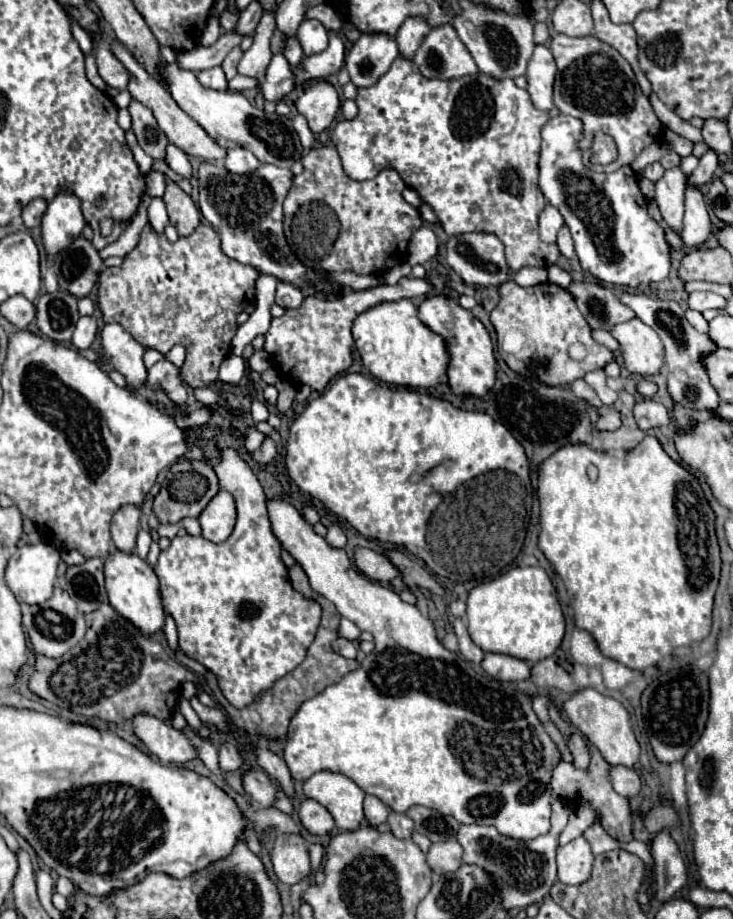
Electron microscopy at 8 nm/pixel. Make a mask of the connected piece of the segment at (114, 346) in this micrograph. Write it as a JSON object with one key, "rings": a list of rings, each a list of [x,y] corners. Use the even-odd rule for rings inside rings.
{"rings":[[[106,323],[100,331],[102,339],[102,357],[120,371],[132,387],[138,387],[146,381],[146,367],[142,363],[144,347],[122,329],[118,323]]]}

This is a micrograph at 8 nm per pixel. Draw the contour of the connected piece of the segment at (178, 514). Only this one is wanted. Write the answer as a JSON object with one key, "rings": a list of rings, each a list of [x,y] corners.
{"rings":[[[168,497],[166,499],[168,503],[168,511],[162,511],[162,507],[158,505],[156,507],[156,515],[160,519],[160,523],[180,523],[184,517],[198,517],[200,515],[200,507],[198,505],[188,505],[188,503],[182,503],[178,505],[178,501],[174,501],[174,497]]]}

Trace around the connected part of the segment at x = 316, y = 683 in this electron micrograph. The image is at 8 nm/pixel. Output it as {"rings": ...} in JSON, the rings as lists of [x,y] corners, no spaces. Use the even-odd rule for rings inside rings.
{"rings":[[[294,565],[294,567],[290,569],[290,581],[292,581],[292,587],[294,587],[296,591],[300,591],[304,597],[316,599],[316,601],[322,605],[322,623],[320,623],[320,627],[318,627],[318,633],[316,633],[314,643],[308,647],[308,655],[306,655],[306,659],[304,659],[304,665],[296,667],[296,669],[294,669],[292,673],[288,673],[286,677],[278,679],[270,689],[266,689],[266,693],[262,693],[262,695],[258,697],[258,701],[254,701],[252,705],[246,705],[246,709],[234,709],[224,697],[220,697],[220,689],[218,689],[218,685],[216,685],[216,677],[214,677],[210,671],[204,675],[206,683],[208,683],[210,689],[214,691],[216,701],[226,709],[226,713],[228,713],[230,719],[236,723],[236,727],[246,729],[248,733],[262,733],[262,735],[266,735],[266,737],[270,737],[270,739],[274,739],[274,737],[280,737],[280,739],[282,739],[282,737],[286,735],[286,731],[288,731],[288,721],[292,719],[292,715],[296,713],[296,709],[298,709],[306,699],[318,695],[320,691],[324,691],[324,687],[332,685],[332,683],[338,683],[346,673],[350,673],[350,671],[354,671],[354,669],[358,667],[358,661],[356,661],[356,659],[344,659],[344,657],[340,657],[338,653],[332,651],[332,645],[330,645],[330,643],[338,637],[338,623],[340,623],[340,613],[336,611],[334,603],[330,603],[330,601],[328,601],[326,597],[322,597],[320,593],[314,593],[314,591],[312,591],[312,587],[310,587],[310,583],[308,583],[308,577],[306,577],[306,573],[302,571],[300,565]]]}

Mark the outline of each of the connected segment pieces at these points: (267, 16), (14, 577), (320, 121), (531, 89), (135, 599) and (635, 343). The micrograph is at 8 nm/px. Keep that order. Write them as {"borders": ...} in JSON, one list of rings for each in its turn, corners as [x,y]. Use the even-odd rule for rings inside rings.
{"borders":[[[[266,11],[254,31],[254,43],[252,47],[244,53],[244,57],[238,63],[238,73],[240,75],[248,75],[248,77],[258,77],[260,81],[264,79],[266,67],[272,59],[272,51],[270,51],[270,37],[276,29],[274,23],[274,11]]],[[[24,545],[8,559],[6,583],[20,603],[42,605],[52,597],[56,567],[60,561],[54,545]]],[[[314,81],[298,97],[296,107],[298,107],[298,113],[306,117],[310,131],[318,135],[324,129],[328,129],[330,123],[334,121],[340,109],[340,99],[336,89],[328,81]]],[[[536,45],[526,69],[526,77],[528,77],[526,89],[532,97],[532,103],[538,109],[550,111],[554,107],[552,103],[554,75],[556,75],[556,63],[550,49],[546,45]]],[[[116,549],[104,561],[104,577],[106,577],[106,593],[110,599],[110,605],[122,617],[132,621],[142,633],[148,633],[148,635],[154,635],[164,627],[164,611],[160,603],[158,577],[144,559],[140,559],[136,553],[122,553]]],[[[638,317],[614,325],[610,335],[620,343],[624,365],[630,373],[654,375],[662,369],[664,347],[652,327],[642,323]]]]}

